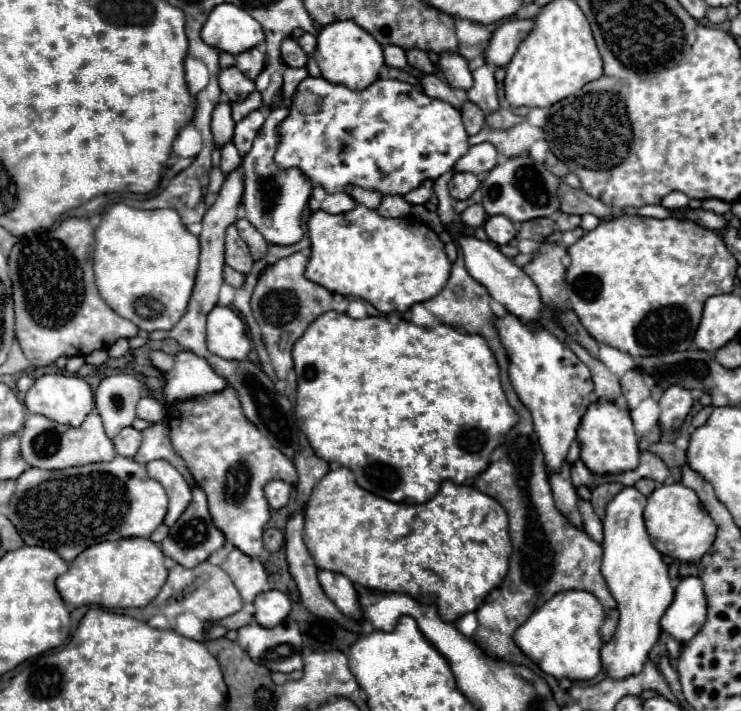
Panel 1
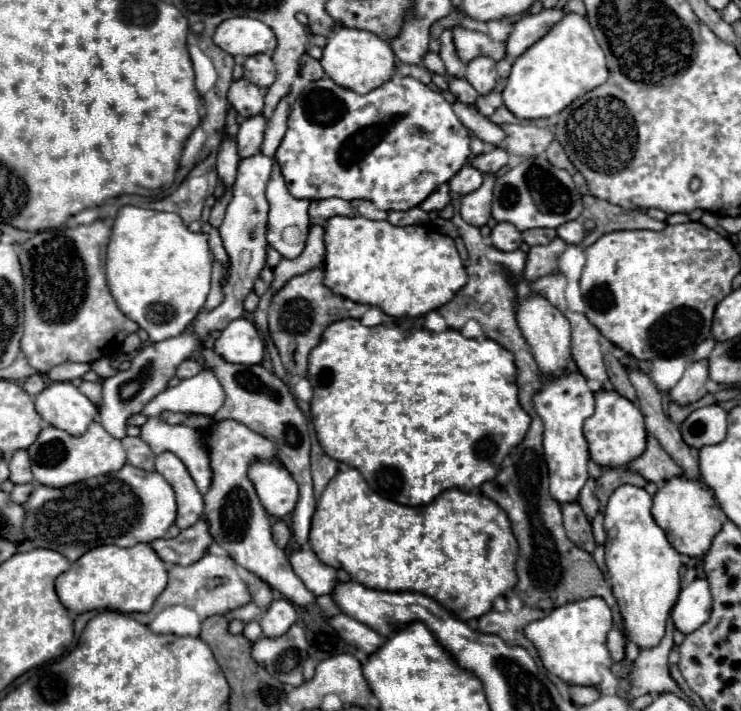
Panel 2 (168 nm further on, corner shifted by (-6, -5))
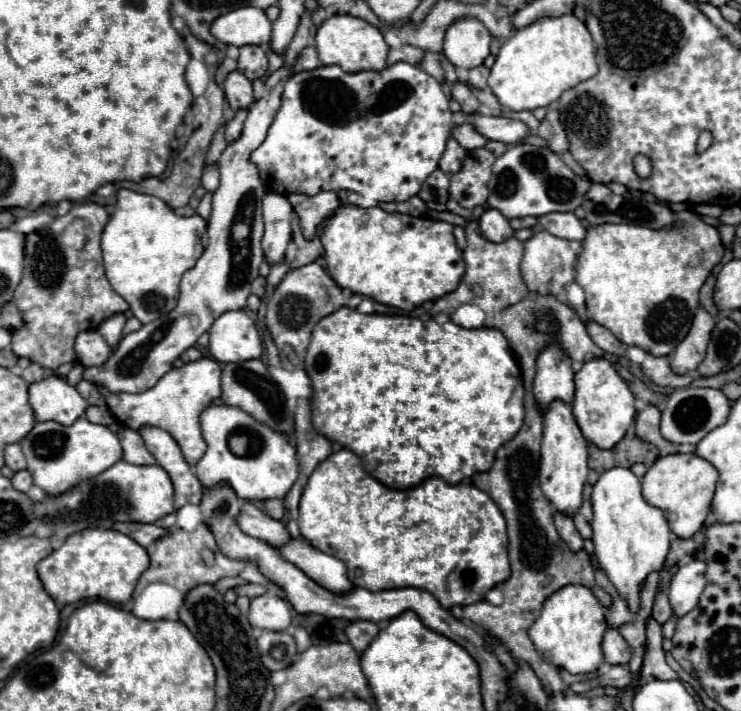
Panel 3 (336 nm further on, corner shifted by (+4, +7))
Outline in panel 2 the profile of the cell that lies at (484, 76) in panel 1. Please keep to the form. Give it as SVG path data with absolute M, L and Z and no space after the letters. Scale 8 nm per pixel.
M480 56L476 60L472 60L466 66L466 80L474 86L474 90L480 96L490 94L496 88L498 82L498 74L496 74L496 62L488 56Z

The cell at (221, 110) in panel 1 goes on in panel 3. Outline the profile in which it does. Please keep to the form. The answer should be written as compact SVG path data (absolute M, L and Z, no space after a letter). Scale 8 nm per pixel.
M206 166L204 168L204 174L202 174L202 186L208 190L208 192L214 192L218 188L218 166Z

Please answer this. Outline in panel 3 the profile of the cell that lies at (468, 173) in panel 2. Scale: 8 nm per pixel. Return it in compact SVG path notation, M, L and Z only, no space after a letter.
M450 138L448 144L446 144L446 150L444 150L442 158L440 158L440 168L446 174L456 174L462 168L464 158L466 158L466 150L454 138Z

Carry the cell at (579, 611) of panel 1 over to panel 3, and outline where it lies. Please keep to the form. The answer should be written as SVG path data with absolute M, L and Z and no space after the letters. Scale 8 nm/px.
M564 586L554 592L538 612L532 628L528 630L530 640L534 642L538 654L558 666L568 670L570 674L588 674L600 668L604 662L602 654L602 636L608 624L604 620L604 606L596 600L590 588L586 586Z

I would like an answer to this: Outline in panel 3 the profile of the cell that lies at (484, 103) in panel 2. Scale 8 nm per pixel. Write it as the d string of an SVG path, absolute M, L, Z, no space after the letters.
M484 64L476 66L476 68L470 68L468 70L468 84L474 86L474 88L486 88L488 74L490 74L490 70Z

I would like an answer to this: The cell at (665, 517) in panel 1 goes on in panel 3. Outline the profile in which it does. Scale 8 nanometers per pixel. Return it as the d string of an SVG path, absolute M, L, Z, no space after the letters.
M668 454L660 456L642 478L642 496L648 504L664 510L670 530L680 538L692 538L704 524L714 488L718 480L718 470L704 458L696 454Z

